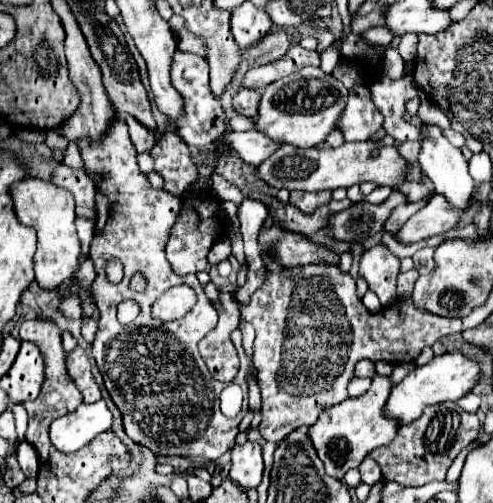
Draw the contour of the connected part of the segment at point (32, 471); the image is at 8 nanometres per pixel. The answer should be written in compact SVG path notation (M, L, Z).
M24 441L18 447L16 455L18 455L18 461L20 461L20 467L22 467L24 475L26 477L36 477L38 475L38 469L40 469L40 459L38 459L36 449L28 441Z

